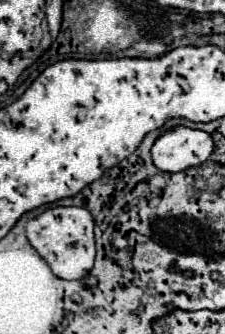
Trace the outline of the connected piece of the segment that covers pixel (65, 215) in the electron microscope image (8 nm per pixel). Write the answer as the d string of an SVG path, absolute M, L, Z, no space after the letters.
M51 207L45 209L35 219L27 221L25 231L29 243L39 251L39 255L49 263L51 271L61 279L83 279L96 256L95 239L93 239L93 217L83 207Z

